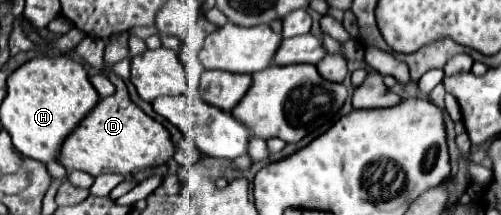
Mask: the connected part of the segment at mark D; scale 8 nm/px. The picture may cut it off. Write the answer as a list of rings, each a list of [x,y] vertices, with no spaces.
[[[112,75],[108,79],[116,85],[116,93],[106,99],[100,99],[88,119],[84,119],[74,129],[70,139],[62,143],[58,161],[68,171],[84,171],[92,177],[98,177],[102,173],[132,175],[170,161],[176,149],[168,129],[128,99],[128,89],[118,75]]]

